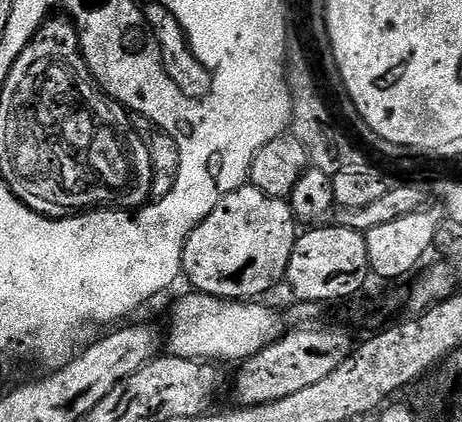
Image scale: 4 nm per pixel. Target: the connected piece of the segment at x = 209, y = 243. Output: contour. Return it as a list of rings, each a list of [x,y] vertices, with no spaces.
[[[244,184],[231,194],[225,194],[217,208],[213,208],[204,222],[188,234],[183,249],[183,274],[200,294],[232,300],[259,300],[264,297],[262,294],[269,293],[278,282],[286,279],[296,237],[297,223],[290,205],[282,198],[274,198],[253,185]]]

